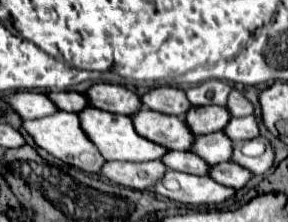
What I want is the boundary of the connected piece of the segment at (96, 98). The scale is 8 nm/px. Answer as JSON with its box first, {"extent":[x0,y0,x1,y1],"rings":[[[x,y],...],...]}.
{"extent":[86,83,142,115],"rings":[[[98,83],[88,89],[86,97],[90,105],[112,113],[122,113],[122,115],[134,115],[142,107],[140,97],[122,85]]]}

